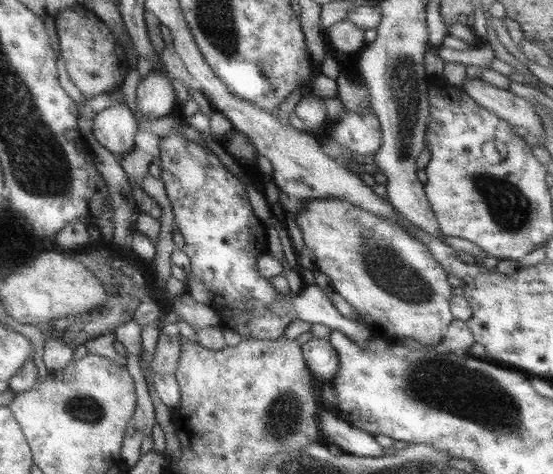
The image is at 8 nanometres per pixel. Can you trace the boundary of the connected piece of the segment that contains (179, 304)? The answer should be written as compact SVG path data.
M189 291L171 300L173 302L173 311L179 314L196 331L209 329L210 327L221 328L217 310L214 310L211 305L197 302Z

